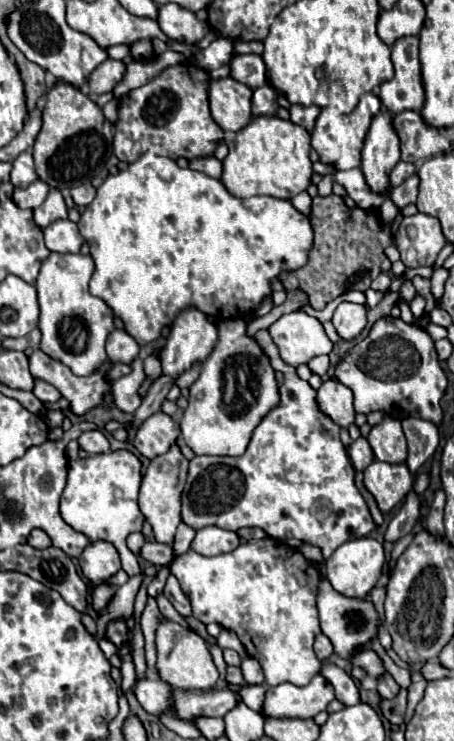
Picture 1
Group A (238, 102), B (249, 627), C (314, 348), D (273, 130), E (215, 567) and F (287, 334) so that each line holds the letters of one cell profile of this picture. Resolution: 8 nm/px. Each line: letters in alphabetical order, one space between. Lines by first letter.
A
B E
C F
D

